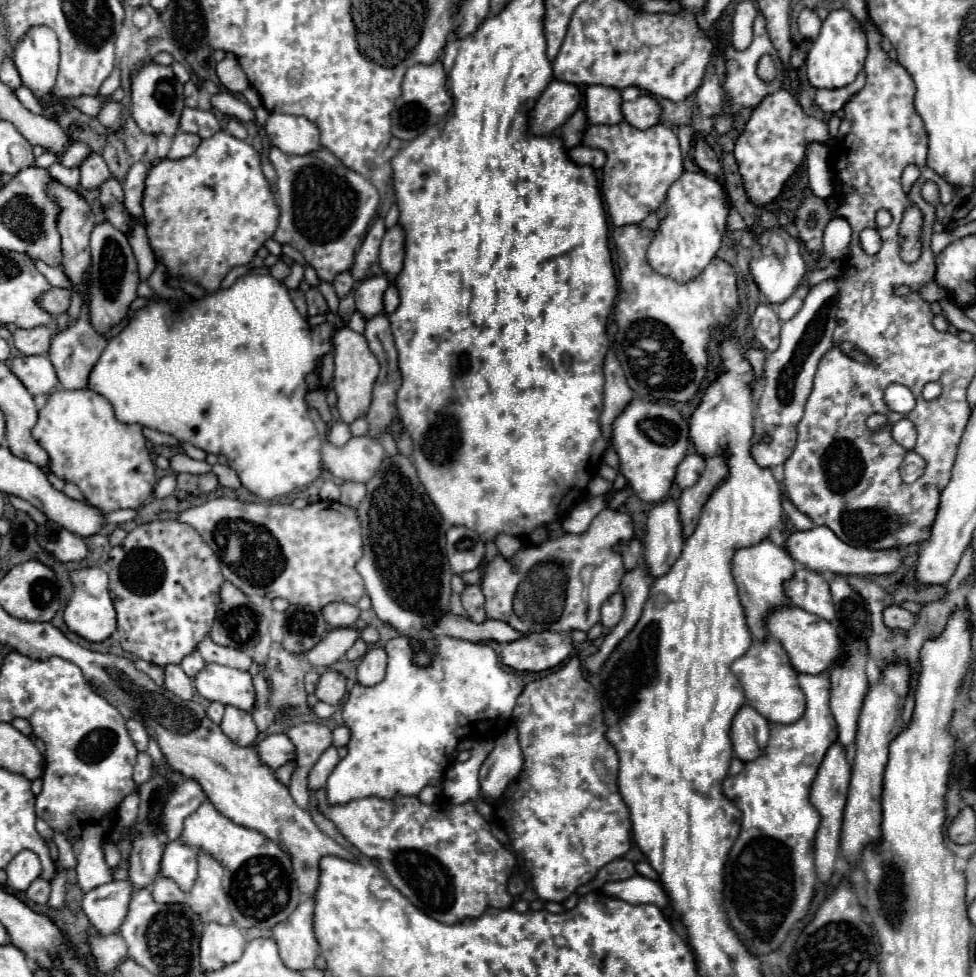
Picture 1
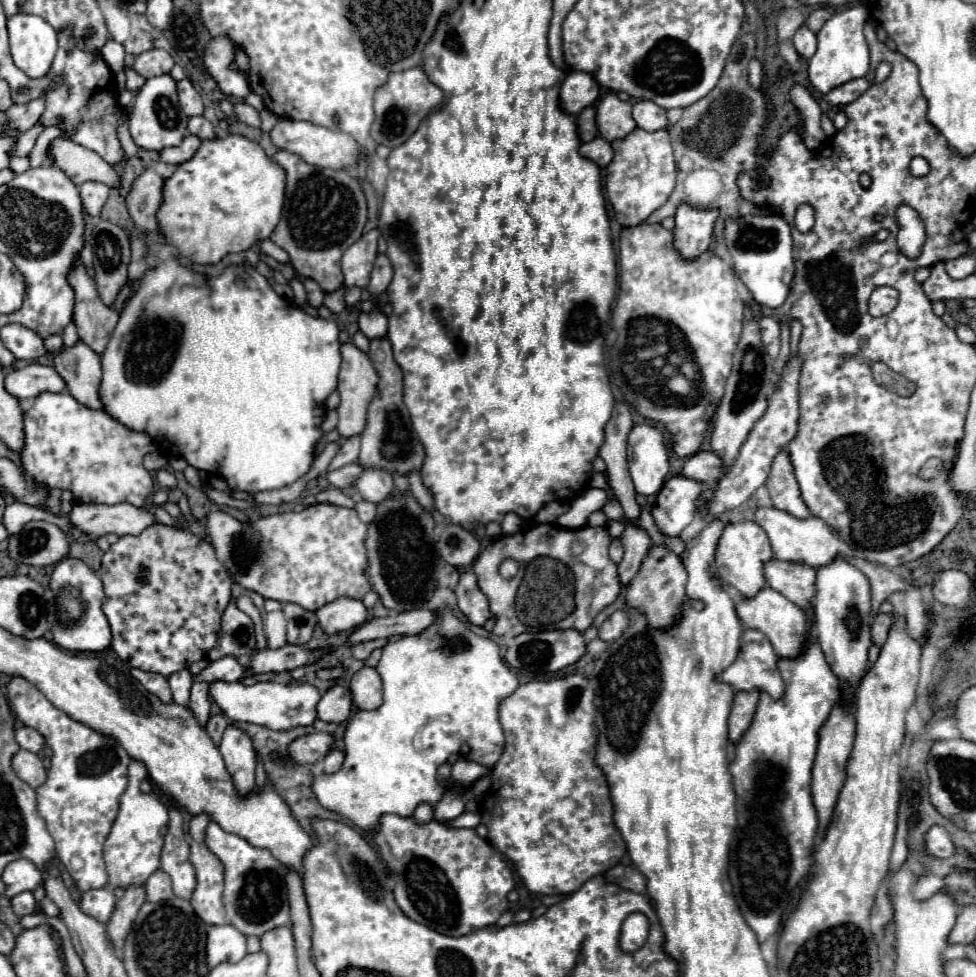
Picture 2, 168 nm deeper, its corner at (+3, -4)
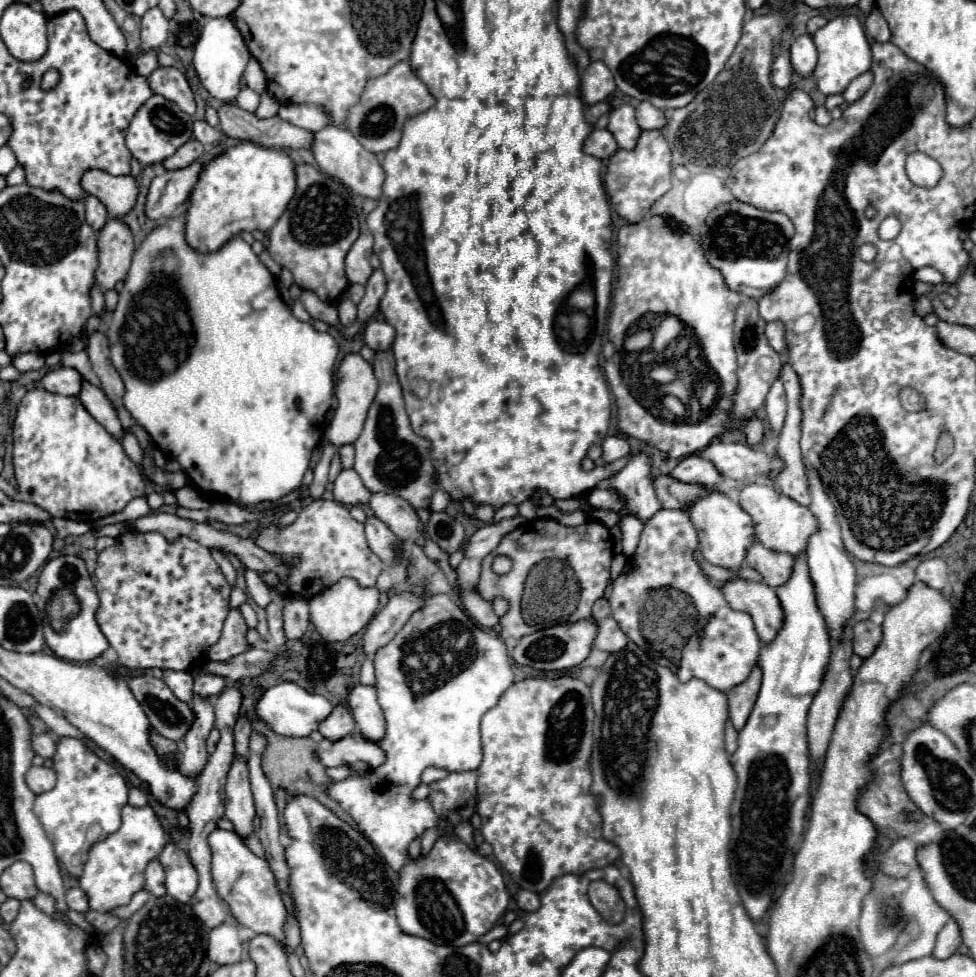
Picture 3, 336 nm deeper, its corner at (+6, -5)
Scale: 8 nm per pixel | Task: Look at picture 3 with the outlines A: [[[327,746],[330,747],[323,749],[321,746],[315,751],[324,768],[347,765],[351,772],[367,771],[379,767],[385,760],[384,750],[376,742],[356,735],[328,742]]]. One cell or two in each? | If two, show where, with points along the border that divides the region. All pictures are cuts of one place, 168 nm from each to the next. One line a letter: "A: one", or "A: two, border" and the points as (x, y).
A: one

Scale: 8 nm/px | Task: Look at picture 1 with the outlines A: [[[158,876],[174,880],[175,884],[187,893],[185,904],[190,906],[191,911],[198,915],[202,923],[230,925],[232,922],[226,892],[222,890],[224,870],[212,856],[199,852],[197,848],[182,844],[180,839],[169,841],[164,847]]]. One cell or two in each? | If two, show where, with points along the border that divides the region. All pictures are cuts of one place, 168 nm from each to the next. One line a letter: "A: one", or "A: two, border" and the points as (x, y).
A: two, border (199, 852), (197, 854), (196, 878), (187, 893)

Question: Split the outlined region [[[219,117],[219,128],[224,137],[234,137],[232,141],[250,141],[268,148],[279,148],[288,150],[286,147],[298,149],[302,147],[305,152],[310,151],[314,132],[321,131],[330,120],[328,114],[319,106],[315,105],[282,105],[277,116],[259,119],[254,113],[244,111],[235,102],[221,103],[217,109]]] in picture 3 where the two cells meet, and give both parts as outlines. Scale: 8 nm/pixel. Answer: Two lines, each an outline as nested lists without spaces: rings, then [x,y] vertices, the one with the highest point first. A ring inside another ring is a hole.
[[[235,102],[221,103],[221,107],[217,109],[217,113],[219,117],[219,128],[223,131],[226,139],[227,137],[234,137],[232,141],[250,141],[268,148],[288,150],[286,147],[292,147],[292,149],[302,147],[302,149],[305,149],[305,152],[310,151],[313,139],[311,131],[296,127],[288,123],[288,121],[280,119],[278,116],[259,119],[254,113],[244,111],[244,109],[235,104]]]
[[[282,105],[277,116],[296,127],[311,131],[312,134],[330,123],[328,114],[315,105]]]

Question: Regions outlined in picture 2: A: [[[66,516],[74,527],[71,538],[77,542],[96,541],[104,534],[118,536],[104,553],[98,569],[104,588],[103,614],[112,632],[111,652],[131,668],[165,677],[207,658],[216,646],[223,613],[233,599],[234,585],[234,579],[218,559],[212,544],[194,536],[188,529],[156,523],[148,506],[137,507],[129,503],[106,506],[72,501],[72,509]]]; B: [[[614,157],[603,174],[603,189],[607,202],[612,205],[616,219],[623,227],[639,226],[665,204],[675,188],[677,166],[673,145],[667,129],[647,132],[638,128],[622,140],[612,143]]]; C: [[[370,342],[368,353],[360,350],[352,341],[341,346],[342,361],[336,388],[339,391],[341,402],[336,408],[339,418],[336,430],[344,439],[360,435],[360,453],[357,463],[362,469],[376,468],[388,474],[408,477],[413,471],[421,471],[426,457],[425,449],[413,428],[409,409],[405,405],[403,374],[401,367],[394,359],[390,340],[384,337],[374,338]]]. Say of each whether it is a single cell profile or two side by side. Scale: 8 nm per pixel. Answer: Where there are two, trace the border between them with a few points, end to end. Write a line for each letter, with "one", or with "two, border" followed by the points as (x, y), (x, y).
A: two, border (156, 523), (146, 527), (137, 534), (127, 534), (118, 537)
B: one
C: two, border (368, 353), (367, 355), (379, 379), (375, 394), (368, 406), (365, 425), (360, 435)

